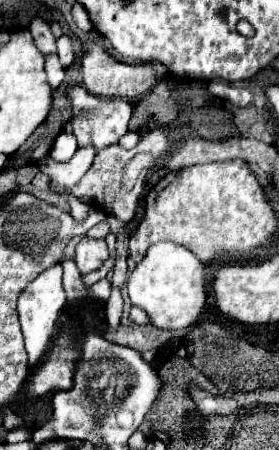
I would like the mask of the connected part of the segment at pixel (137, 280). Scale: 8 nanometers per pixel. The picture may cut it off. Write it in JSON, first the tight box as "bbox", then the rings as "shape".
{"bbox":[128,243,206,331],"shape":[[[156,243],[132,271],[128,279],[128,295],[132,305],[144,309],[150,315],[154,327],[168,331],[186,329],[200,319],[206,305],[204,263],[190,249],[178,243]]]}

